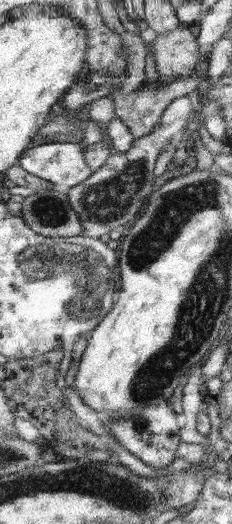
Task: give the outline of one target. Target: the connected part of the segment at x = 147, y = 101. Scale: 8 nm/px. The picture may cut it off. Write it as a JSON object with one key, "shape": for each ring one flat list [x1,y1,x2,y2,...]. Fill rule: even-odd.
{"shape":[[206,69,198,71,189,77,180,77,175,81,168,83,165,88,154,89,149,86,146,88,134,90,132,92,122,92,119,88,112,93,114,98,114,104,116,104,116,114,119,119,127,126,129,132,135,139,145,138,152,135,155,132,162,116,166,112,166,108,170,107,170,104,177,98,191,95,194,96,195,90,200,88,200,84,207,80,208,73]]}

